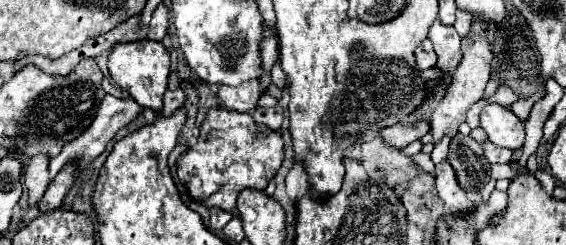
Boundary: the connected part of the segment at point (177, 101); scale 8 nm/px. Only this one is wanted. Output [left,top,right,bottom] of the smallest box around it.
[161,88,187,116]

